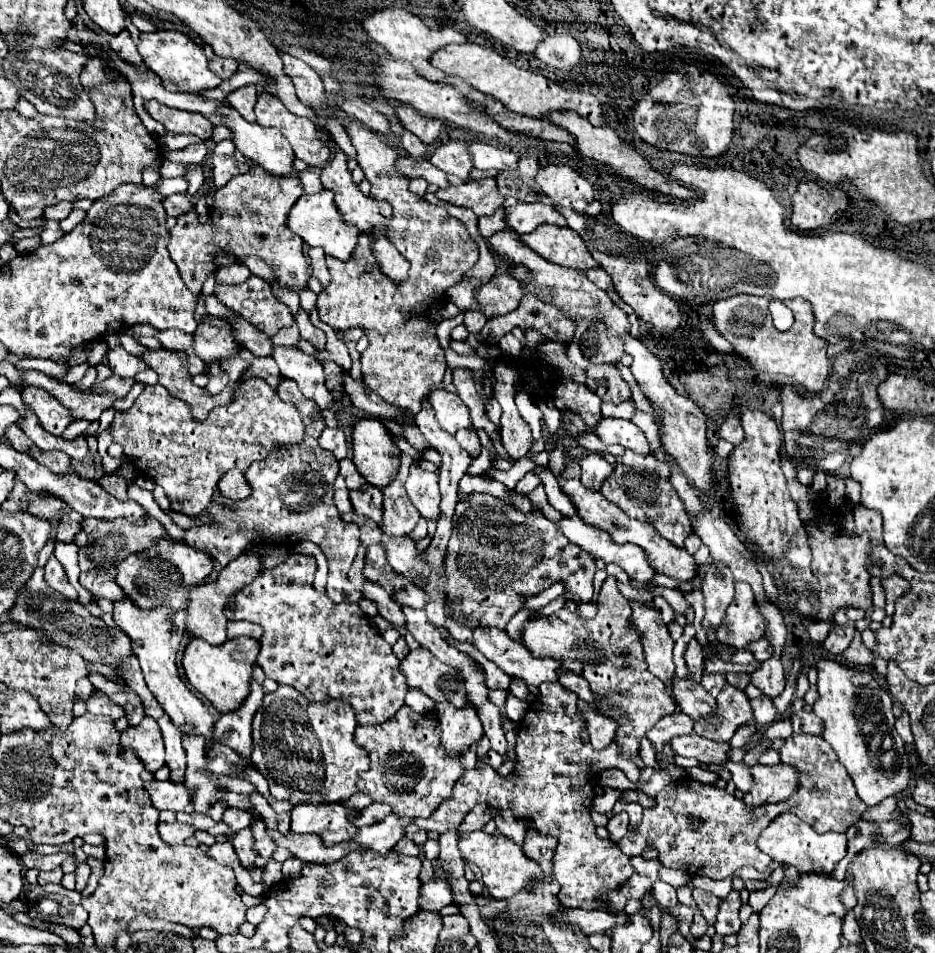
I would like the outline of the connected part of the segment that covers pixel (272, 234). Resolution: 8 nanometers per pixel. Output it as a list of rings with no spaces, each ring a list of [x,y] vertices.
[[[252,166],[246,174],[234,176],[224,188],[214,192],[214,206],[210,208],[208,222],[202,226],[196,212],[178,218],[176,226],[170,230],[168,252],[172,262],[178,266],[186,288],[192,294],[200,294],[204,280],[220,266],[240,262],[244,256],[260,256],[270,264],[282,286],[298,290],[306,286],[310,278],[308,262],[302,252],[302,238],[286,230],[286,214],[304,194],[298,172],[274,176],[262,166]]]

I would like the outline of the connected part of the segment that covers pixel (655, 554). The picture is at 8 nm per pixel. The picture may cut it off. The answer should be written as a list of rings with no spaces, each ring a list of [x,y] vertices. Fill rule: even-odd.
[[[574,462],[574,466],[576,466],[576,468],[564,468],[562,480],[560,480],[560,482],[562,482],[560,488],[562,488],[562,492],[568,494],[568,498],[572,500],[572,504],[576,506],[578,514],[582,516],[582,520],[584,520],[586,524],[592,524],[592,526],[596,526],[596,528],[608,530],[608,534],[612,536],[612,540],[614,540],[616,544],[626,544],[626,542],[630,542],[630,544],[640,546],[640,548],[646,552],[648,564],[650,564],[654,570],[658,570],[660,574],[666,574],[666,576],[676,578],[676,580],[680,580],[680,582],[688,582],[688,580],[692,580],[692,578],[698,574],[698,572],[696,572],[698,566],[696,566],[694,558],[692,558],[684,548],[676,548],[674,544],[666,542],[650,524],[646,526],[646,522],[638,522],[638,520],[628,518],[626,514],[622,514],[622,510],[618,510],[618,506],[614,506],[612,502],[606,502],[606,498],[602,498],[602,494],[598,494],[598,492],[594,492],[594,490],[586,490],[586,488],[582,486],[580,478],[578,478],[578,474],[580,474],[578,462]]]

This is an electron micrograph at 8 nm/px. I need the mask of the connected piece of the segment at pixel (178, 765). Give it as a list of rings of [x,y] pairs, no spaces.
[[[162,716],[158,720],[160,732],[164,738],[164,748],[166,748],[166,766],[170,770],[170,782],[182,784],[184,782],[184,768],[186,768],[186,754],[182,754],[182,742],[178,728],[170,722],[168,716]]]

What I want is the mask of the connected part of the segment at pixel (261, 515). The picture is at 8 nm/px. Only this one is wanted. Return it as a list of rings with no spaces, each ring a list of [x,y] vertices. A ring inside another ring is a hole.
[[[288,378],[280,382],[278,396],[284,402],[292,402],[306,426],[304,440],[300,444],[288,446],[284,452],[270,452],[264,460],[254,462],[250,470],[246,472],[246,480],[252,488],[252,494],[246,500],[232,502],[220,496],[220,500],[210,504],[210,514],[214,518],[222,518],[220,524],[202,526],[202,534],[208,532],[212,538],[212,544],[200,544],[200,526],[194,526],[186,530],[186,544],[194,546],[196,550],[202,550],[210,554],[220,566],[226,566],[232,558],[242,554],[244,546],[252,544],[290,544],[290,538],[296,536],[296,540],[310,540],[322,548],[328,560],[328,586],[326,596],[334,602],[358,602],[362,594],[350,584],[348,570],[356,558],[358,550],[358,536],[360,530],[356,524],[342,522],[334,500],[332,500],[332,488],[326,484],[334,484],[338,476],[338,460],[332,454],[326,454],[318,446],[318,436],[324,430],[322,414],[318,404],[310,402],[308,398],[302,398],[302,392],[294,382]],[[226,532],[230,538],[236,540],[236,548],[228,548]],[[224,536],[224,538],[222,538]],[[216,542],[220,548],[216,548]]]

